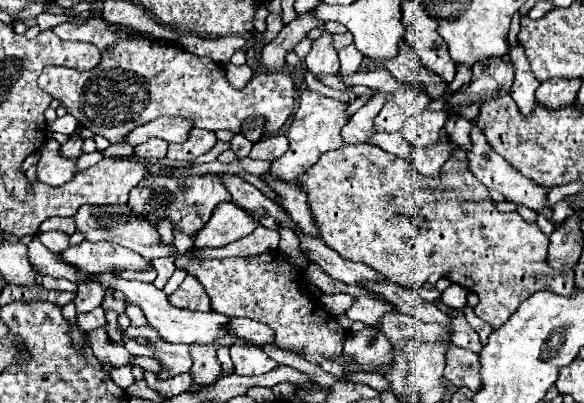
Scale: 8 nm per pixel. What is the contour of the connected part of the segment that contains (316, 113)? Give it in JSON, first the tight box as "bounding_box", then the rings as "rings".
{"bounding_box":[260,91,348,185],"rings":[[[304,91],[300,95],[298,111],[294,113],[294,119],[292,119],[290,127],[286,129],[286,137],[290,141],[290,147],[280,159],[272,161],[270,171],[264,173],[260,177],[260,181],[264,185],[268,185],[268,179],[272,179],[272,177],[284,179],[284,181],[290,181],[290,183],[298,181],[298,177],[304,175],[304,171],[308,171],[308,167],[312,167],[312,163],[316,163],[322,153],[342,147],[344,141],[340,139],[340,129],[346,125],[346,121],[348,121],[346,119],[346,103],[342,103],[338,99],[324,97],[320,93]]]}

